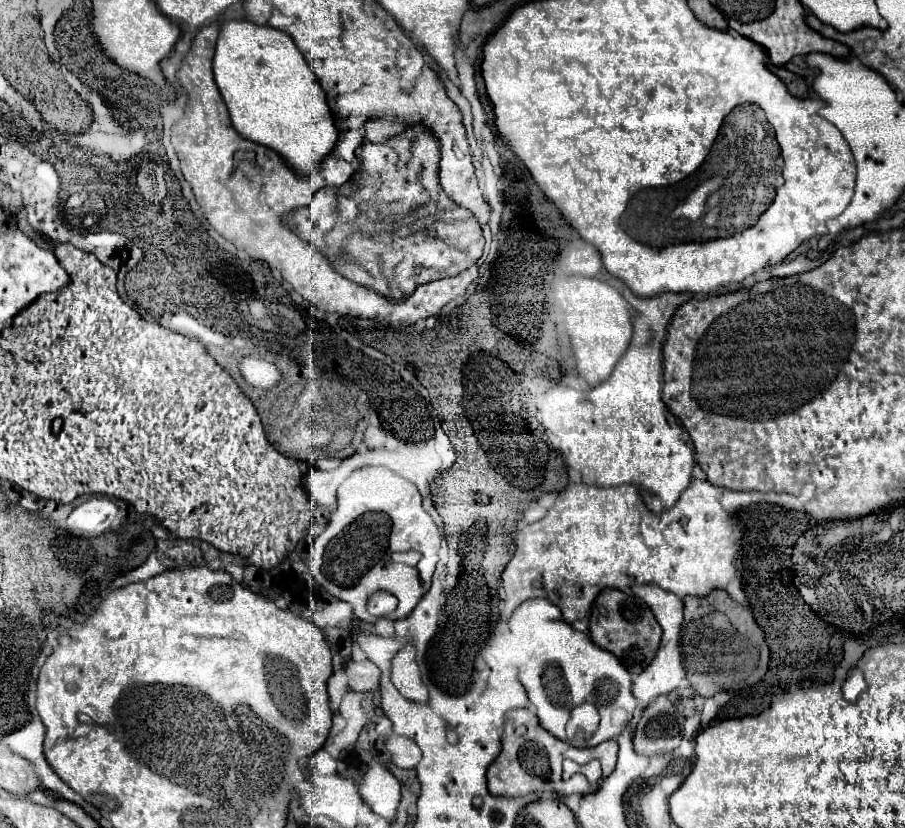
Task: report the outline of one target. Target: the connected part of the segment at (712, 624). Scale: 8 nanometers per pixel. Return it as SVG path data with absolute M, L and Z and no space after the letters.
M714 589L712 593L704 595L704 597L692 597L692 595L684 597L684 625L682 625L680 647L682 647L686 677L692 683L692 687L702 697L712 697L718 691L728 691L730 683L734 683L734 691L758 683L768 669L770 651L754 651L754 647L750 647L750 639L764 639L762 633L764 631L754 621L752 611L748 607L732 601L732 597L722 589Z

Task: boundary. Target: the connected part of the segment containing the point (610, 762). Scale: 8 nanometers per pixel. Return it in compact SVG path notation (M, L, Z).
M516 709L512 715L510 727L506 727L504 737L502 737L502 751L494 759L494 763L488 767L488 789L492 795L508 795L508 797L518 797L518 795L528 795L528 793L542 793L542 791L560 791L564 795L570 793L590 793L596 787L588 783L586 777L582 775L572 775L568 781L562 779L562 761L572 759L576 763L590 763L592 759L598 759L602 763L602 779L612 773L616 765L616 753L618 753L618 743L606 741L590 749L578 749L572 747L548 731L544 731L538 723L538 717L528 711L528 709Z

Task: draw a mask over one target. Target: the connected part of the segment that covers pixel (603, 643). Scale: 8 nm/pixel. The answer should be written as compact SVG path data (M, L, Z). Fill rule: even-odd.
M608 587L596 597L590 615L590 637L598 647L614 653L632 675L642 673L642 669L652 661L660 645L660 635L662 629L658 621L636 595L626 595L620 589Z

